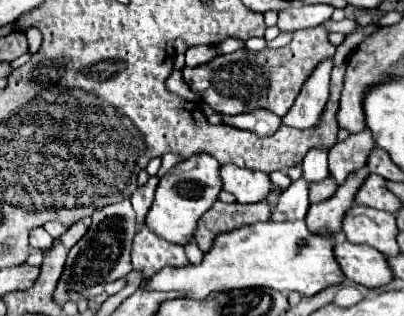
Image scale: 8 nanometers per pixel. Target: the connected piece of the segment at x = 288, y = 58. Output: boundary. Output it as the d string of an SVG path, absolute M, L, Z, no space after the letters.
M324 26L300 30L294 34L294 40L288 46L278 50L236 50L234 54L218 56L208 64L198 68L184 68L184 80L190 90L200 96L212 110L228 116L236 116L242 112L252 112L254 108L266 108L276 116L284 116L296 96L302 90L302 84L320 64L320 60L332 58L336 48L328 40L328 30Z

